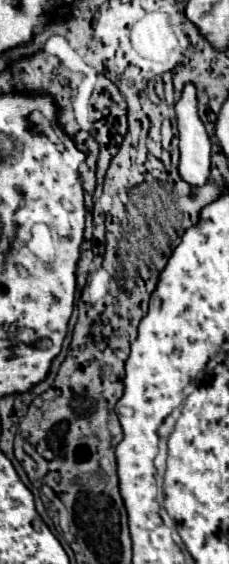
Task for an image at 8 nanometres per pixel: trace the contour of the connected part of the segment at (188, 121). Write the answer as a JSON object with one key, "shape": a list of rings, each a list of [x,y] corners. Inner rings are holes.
{"shape":[[[192,82],[184,84],[182,98],[176,102],[176,118],[180,132],[180,176],[192,184],[206,184],[210,172],[210,138],[206,126],[198,114],[196,86]]]}

